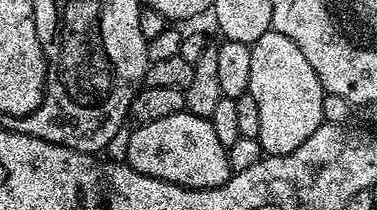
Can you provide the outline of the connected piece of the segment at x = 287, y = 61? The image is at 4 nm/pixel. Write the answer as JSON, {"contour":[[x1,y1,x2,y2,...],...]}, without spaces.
{"contour":[[266,31,264,37,251,46,250,52,252,77,248,93,256,100,260,112,258,143,266,155,287,155,300,149,300,145,322,126,322,86,304,53,300,53,284,33]]}

